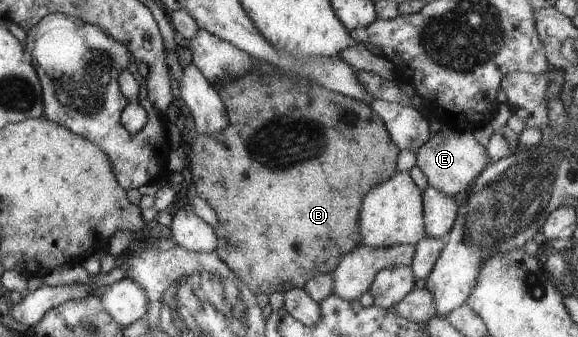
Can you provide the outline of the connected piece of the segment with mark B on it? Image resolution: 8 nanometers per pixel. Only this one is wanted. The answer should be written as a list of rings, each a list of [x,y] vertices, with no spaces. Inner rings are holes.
[[[249,72],[240,79],[222,81],[215,85],[215,88],[221,94],[227,109],[228,127],[217,137],[192,134],[194,142],[193,150],[189,155],[188,181],[192,190],[217,213],[219,226],[215,229],[215,234],[218,238],[216,252],[219,258],[238,279],[244,282],[246,288],[251,289],[257,296],[260,294],[271,296],[273,293],[283,295],[291,289],[303,287],[314,276],[332,273],[337,268],[341,257],[360,244],[359,217],[364,196],[372,188],[388,181],[397,172],[397,155],[400,150],[390,137],[384,122],[370,109],[368,103],[346,97],[305,80],[301,83],[289,83],[279,77]],[[307,122],[311,124],[315,132],[307,132]]]

